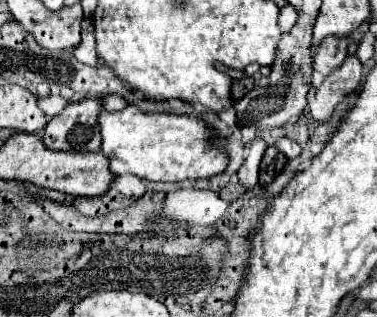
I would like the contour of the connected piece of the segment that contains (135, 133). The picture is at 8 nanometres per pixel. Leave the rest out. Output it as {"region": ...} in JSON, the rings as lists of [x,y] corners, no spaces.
{"region":[[[126,106],[118,112],[102,110],[98,126],[102,134],[102,154],[110,160],[112,174],[134,174],[150,182],[182,182],[210,178],[228,166],[228,156],[208,146],[208,124],[192,116],[146,114],[134,106]]]}

